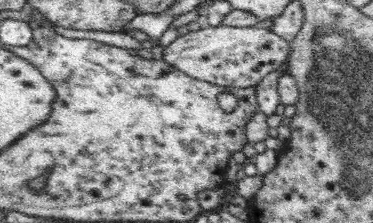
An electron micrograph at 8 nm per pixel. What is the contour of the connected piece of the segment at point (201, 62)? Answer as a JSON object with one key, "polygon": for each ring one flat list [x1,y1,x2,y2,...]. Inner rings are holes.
{"polygon":[[209,26,178,36,171,44,163,47,160,59,184,74,204,82,224,87,247,88,259,85,268,73,276,71,286,62,291,46,292,43,278,36,273,30,260,26]]}

